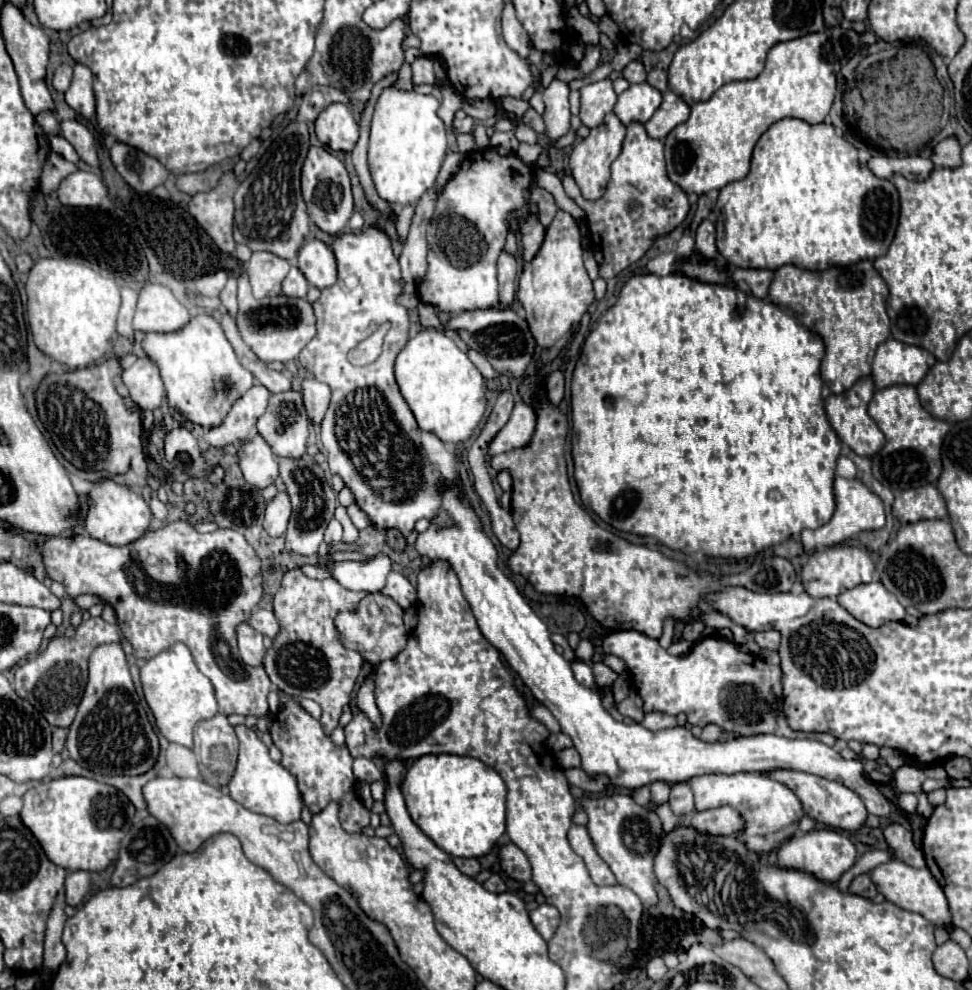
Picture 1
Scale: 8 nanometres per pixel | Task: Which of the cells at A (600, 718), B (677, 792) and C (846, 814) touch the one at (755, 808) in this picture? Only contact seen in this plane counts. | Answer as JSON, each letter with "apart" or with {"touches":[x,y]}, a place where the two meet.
{"A":{"touches":[727,774]},"B":{"touches":[693,794]},"C":{"touches":[789,789]}}

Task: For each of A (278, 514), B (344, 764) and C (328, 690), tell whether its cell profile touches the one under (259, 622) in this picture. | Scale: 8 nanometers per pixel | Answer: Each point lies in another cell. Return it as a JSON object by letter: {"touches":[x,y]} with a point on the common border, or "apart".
{"A":"apart","B":"apart","C":{"touches":[276,620]}}

